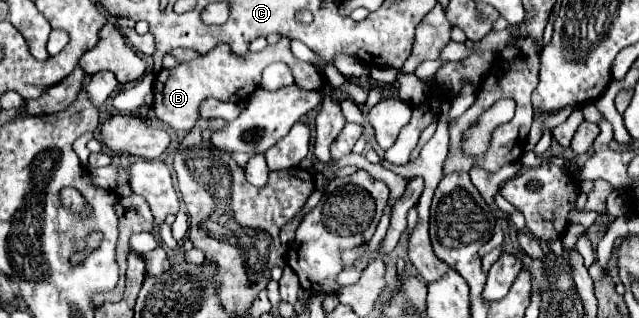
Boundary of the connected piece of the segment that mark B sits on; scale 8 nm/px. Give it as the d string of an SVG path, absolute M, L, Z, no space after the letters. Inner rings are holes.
M281 38L275 46L267 46L265 50L257 52L257 54L245 54L245 56L237 56L229 50L229 46L225 44L217 44L209 54L183 62L177 68L171 70L161 70L155 78L155 112L161 112L161 120L165 124L169 124L175 130L191 130L195 126L197 120L197 110L201 106L203 100L207 98L215 98L221 102L241 102L247 100L259 86L261 86L261 72L265 66L273 64L273 62L285 62L295 78L295 84L303 90L321 90L325 84L325 78L321 74L321 70L313 64L301 62L293 56L291 48L289 48L289 38Z

